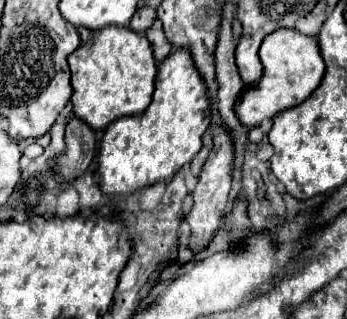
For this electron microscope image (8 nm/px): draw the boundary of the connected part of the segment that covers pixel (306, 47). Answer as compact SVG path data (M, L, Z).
M275 30L265 36L259 54L263 60L263 78L257 86L245 90L241 100L235 104L237 118L249 128L259 126L265 118L273 118L275 114L307 100L321 84L325 74L325 62L317 36L305 36L297 30Z

